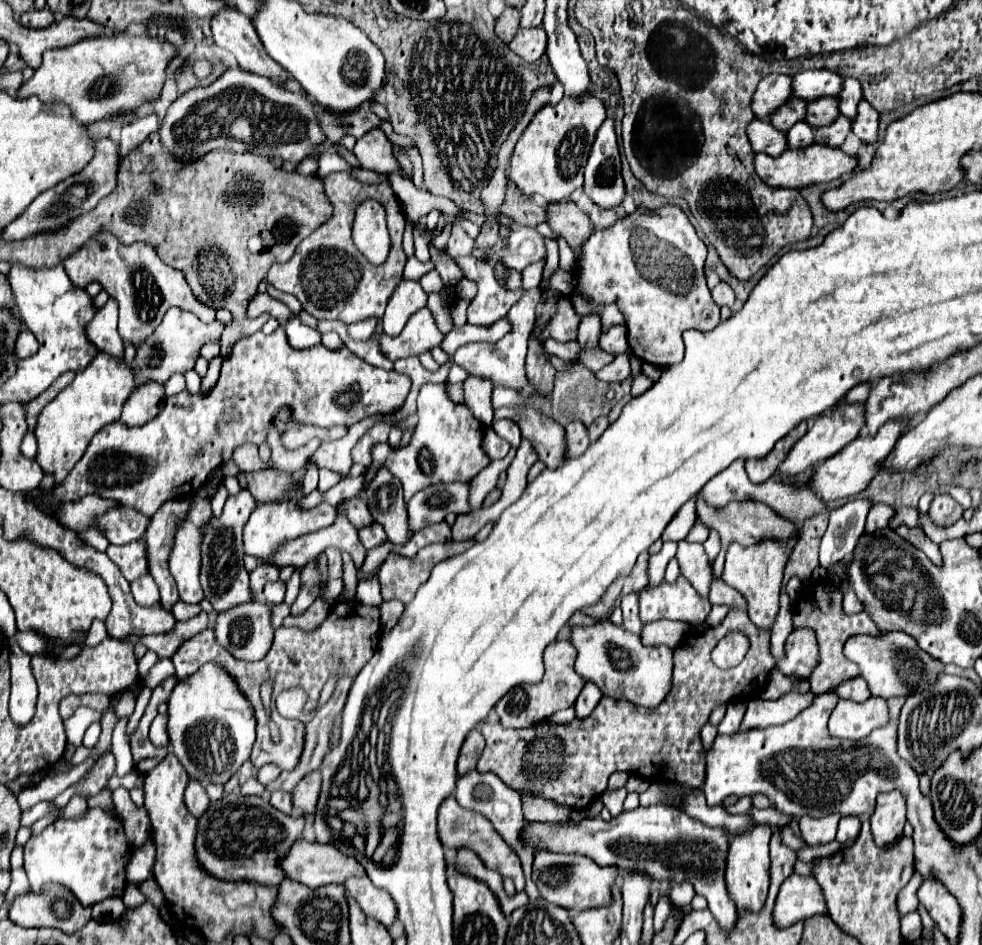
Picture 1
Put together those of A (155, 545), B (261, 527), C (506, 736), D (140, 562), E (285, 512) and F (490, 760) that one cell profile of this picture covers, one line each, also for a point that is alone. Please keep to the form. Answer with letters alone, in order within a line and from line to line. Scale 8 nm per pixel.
A
B E
C F
D

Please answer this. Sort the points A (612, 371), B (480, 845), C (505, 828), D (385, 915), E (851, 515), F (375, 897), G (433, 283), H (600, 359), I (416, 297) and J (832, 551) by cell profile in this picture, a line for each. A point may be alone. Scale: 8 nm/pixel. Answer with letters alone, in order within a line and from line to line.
A
B
C
D F
E J
G
H
I

